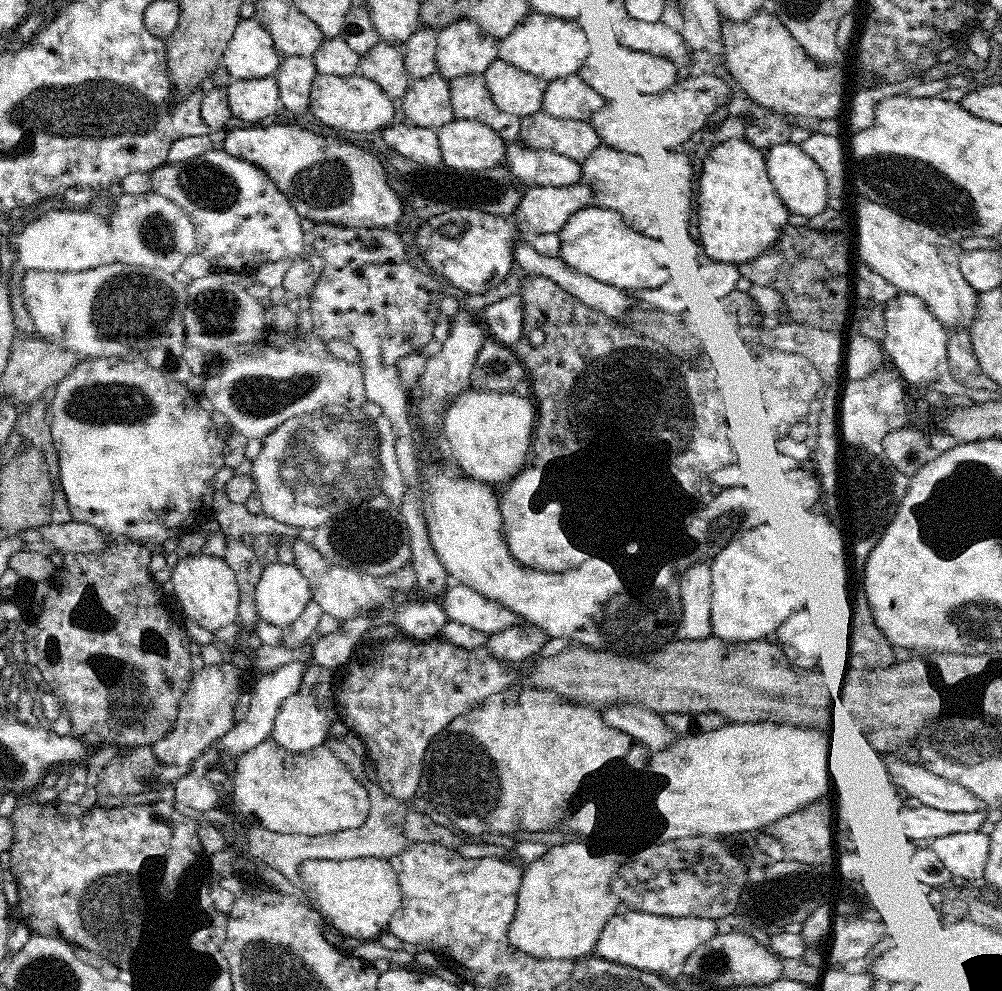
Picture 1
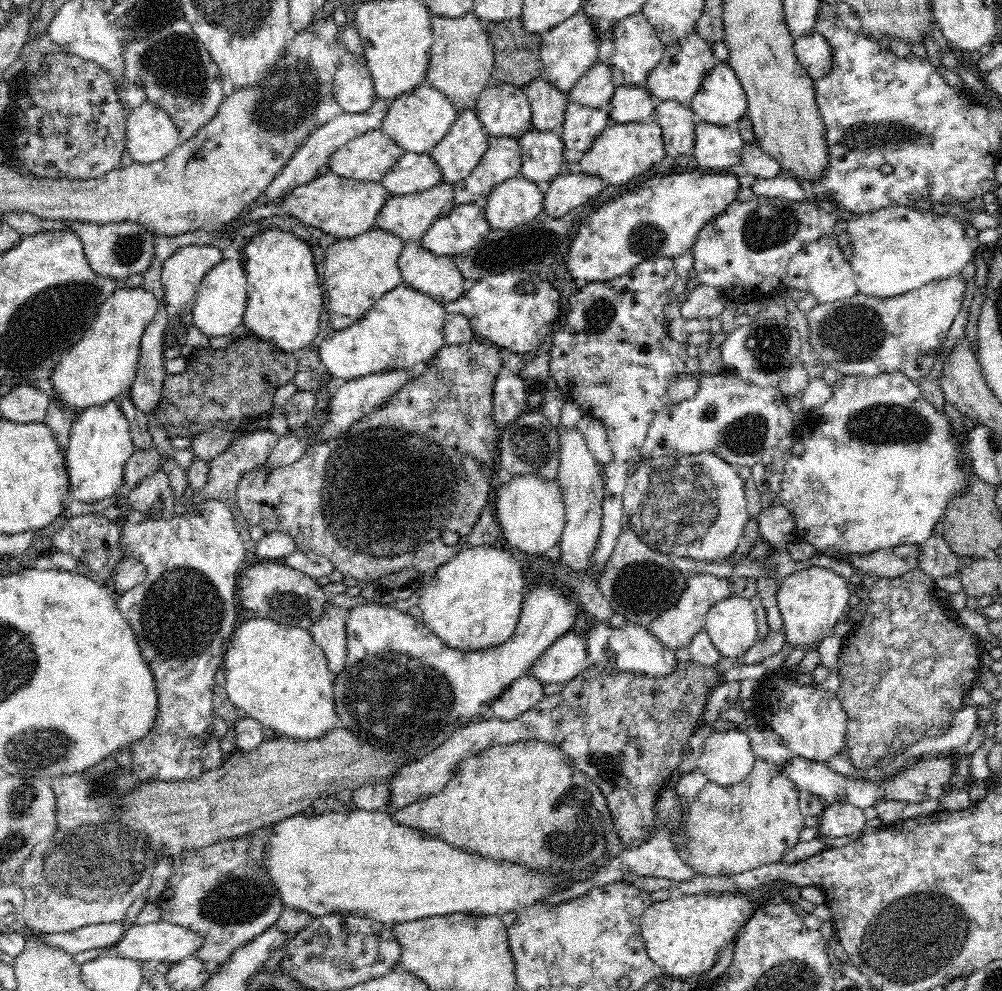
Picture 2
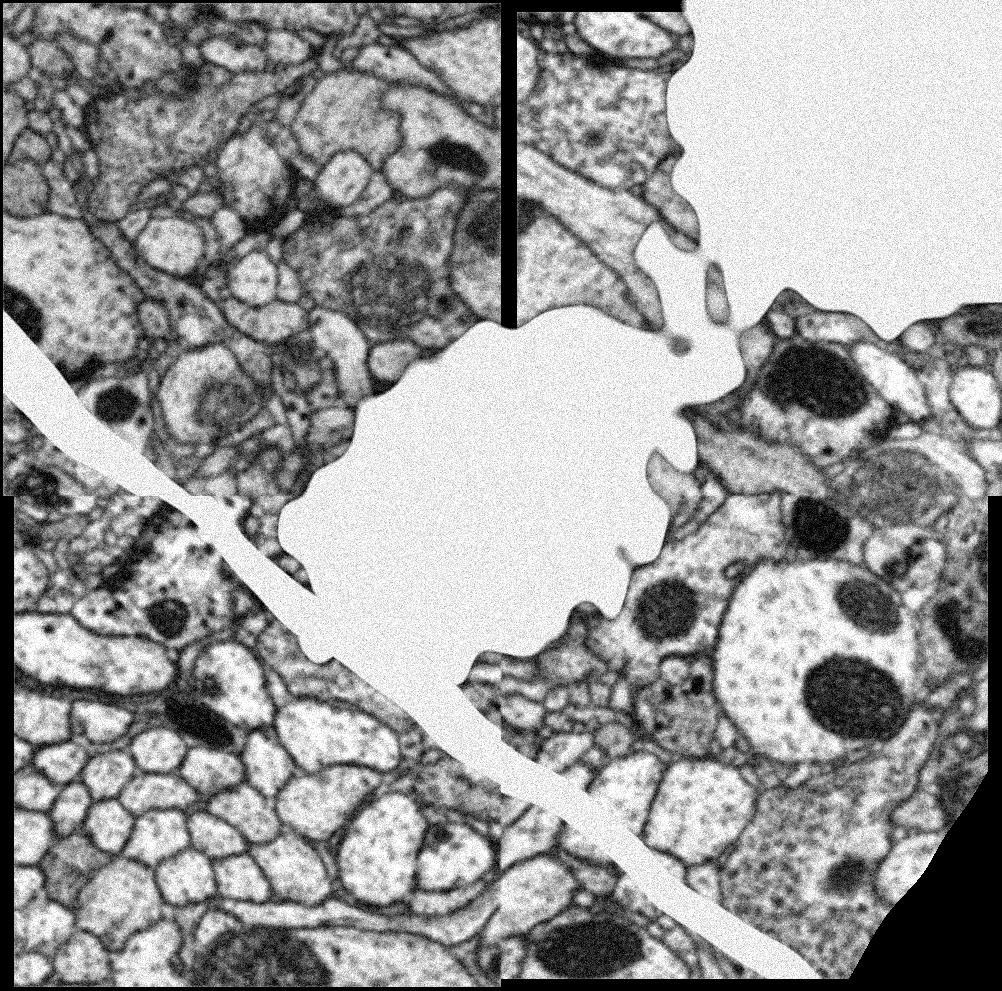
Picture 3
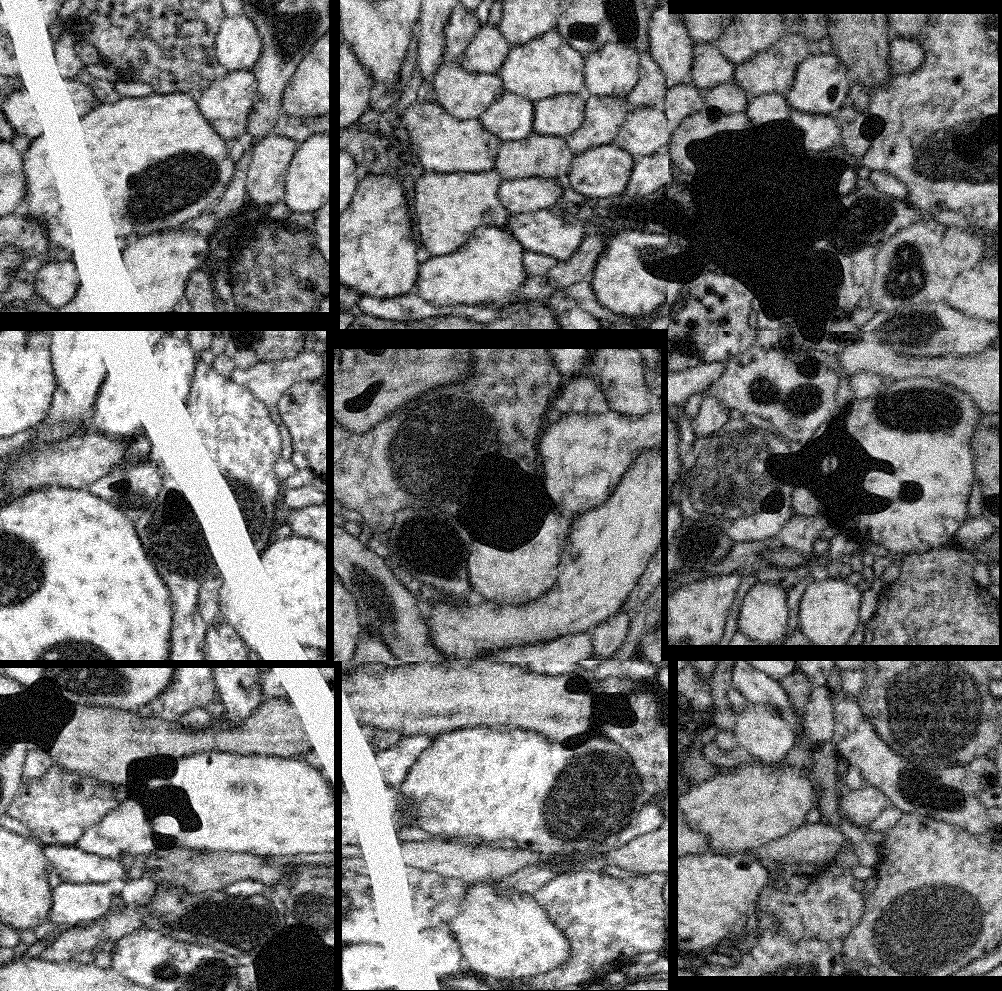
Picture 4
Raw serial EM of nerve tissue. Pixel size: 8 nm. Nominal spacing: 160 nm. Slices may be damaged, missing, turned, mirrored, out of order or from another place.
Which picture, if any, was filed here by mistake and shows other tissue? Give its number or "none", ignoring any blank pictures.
none

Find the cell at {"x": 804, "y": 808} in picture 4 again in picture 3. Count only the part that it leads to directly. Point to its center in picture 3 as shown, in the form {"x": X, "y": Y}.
{"x": 341, "y": 112}

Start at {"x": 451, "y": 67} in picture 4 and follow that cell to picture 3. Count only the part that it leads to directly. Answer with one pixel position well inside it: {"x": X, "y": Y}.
{"x": 238, "y": 876}

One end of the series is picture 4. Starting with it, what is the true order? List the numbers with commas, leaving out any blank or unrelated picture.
4, 1, 2, 3

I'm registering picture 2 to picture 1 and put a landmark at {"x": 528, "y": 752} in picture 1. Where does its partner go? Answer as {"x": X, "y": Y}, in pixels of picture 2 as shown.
{"x": 501, "y": 818}

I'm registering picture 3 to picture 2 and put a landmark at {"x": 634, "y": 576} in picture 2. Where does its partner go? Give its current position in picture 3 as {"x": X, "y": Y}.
{"x": 301, "y": 374}

